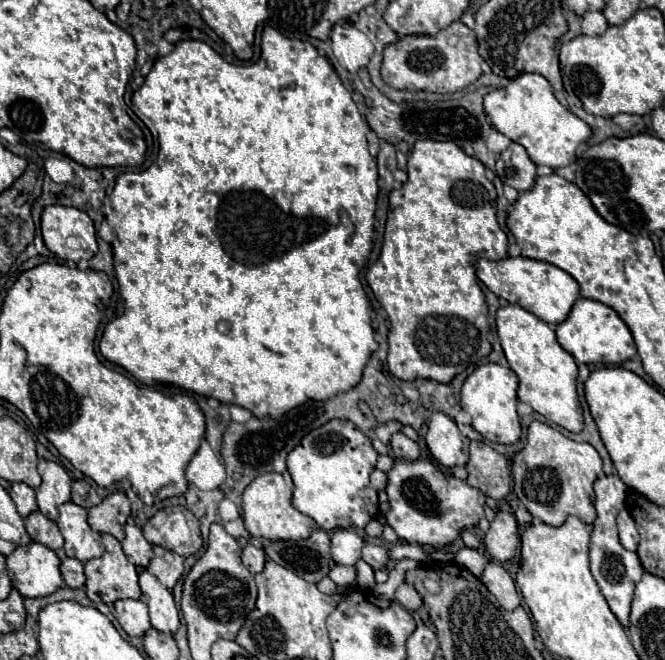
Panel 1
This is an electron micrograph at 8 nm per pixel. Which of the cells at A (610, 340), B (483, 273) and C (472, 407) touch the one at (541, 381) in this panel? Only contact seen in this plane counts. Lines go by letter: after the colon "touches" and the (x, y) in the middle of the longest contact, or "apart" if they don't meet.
A: touches (564, 348)
B: touches (531, 313)
C: touches (511, 369)

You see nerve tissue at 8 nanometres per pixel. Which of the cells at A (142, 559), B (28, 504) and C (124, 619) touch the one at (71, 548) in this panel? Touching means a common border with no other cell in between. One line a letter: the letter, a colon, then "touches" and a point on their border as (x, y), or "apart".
A: apart
B: apart
C: apart

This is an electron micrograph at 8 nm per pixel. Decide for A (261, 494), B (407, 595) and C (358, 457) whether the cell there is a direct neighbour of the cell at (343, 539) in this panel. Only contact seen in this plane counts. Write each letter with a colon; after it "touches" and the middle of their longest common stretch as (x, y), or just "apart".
A: apart
B: apart
C: touches (344, 529)

